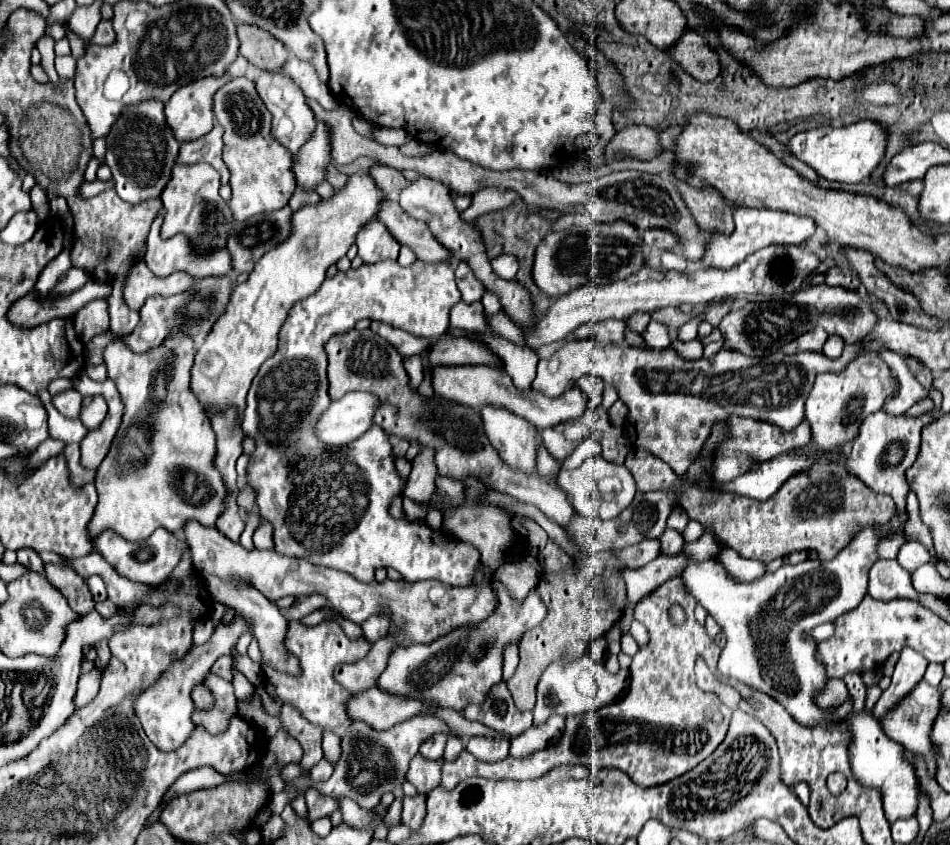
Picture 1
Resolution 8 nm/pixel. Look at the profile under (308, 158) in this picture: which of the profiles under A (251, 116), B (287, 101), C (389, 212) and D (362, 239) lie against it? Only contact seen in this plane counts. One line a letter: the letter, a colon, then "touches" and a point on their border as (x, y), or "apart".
A: touches (292, 173)
B: touches (307, 139)
C: apart
D: apart

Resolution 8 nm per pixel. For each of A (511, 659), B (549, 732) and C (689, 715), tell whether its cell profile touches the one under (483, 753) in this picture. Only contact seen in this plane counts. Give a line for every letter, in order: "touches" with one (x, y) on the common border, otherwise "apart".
A: apart
B: touches (509, 747)
C: touches (482, 760)

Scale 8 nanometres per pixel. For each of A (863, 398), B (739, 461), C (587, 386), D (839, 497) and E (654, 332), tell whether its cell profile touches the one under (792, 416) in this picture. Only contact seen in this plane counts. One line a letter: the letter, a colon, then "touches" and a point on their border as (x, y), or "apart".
A: touches (823, 373)
B: touches (765, 421)
C: touches (591, 375)
D: touches (659, 458)
E: touches (658, 349)

